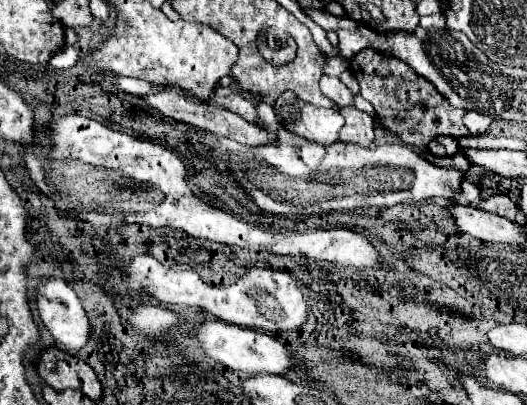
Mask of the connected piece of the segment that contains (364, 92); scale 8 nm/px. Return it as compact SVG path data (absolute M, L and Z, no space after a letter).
M361 50L350 61L350 70L361 86L361 96L373 104L381 124L397 134L405 144L425 148L435 136L453 134L455 138L469 138L471 132L463 124L465 110L453 108L445 94L441 94L427 78L419 76L399 58L381 58L373 50Z

